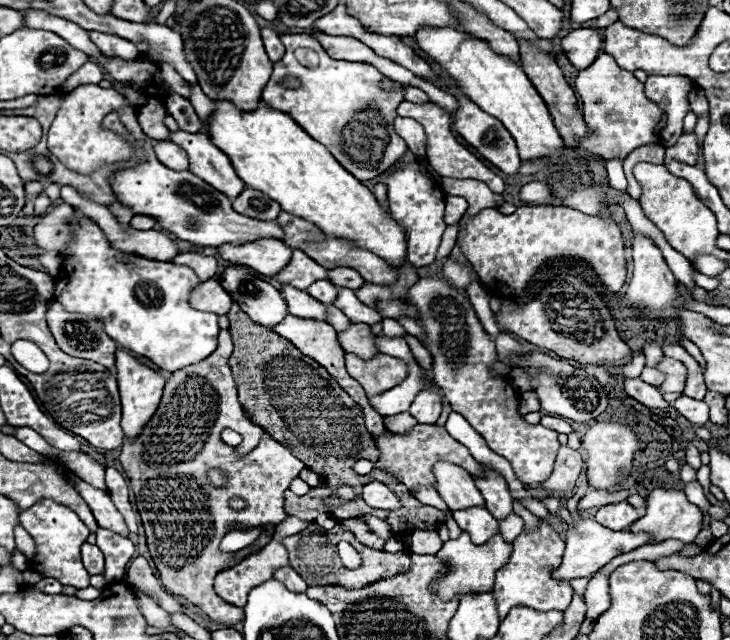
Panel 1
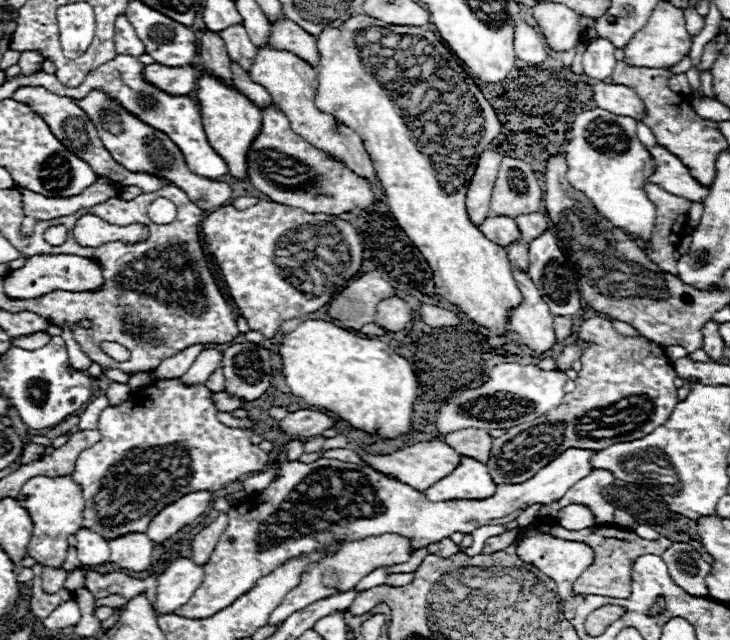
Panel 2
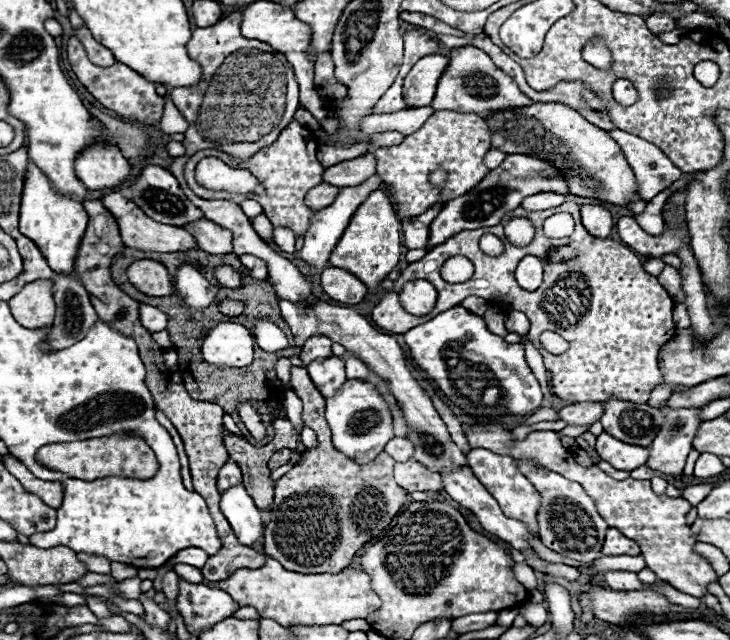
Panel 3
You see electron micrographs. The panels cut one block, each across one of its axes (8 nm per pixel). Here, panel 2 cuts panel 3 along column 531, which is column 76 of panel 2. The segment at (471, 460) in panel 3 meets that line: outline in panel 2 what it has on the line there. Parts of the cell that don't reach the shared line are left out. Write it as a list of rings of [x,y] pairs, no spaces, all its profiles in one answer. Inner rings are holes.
[[[34,476],[30,478],[22,490],[18,492],[18,504],[28,510],[34,530],[28,544],[28,556],[32,556],[42,566],[54,566],[62,568],[62,562],[66,558],[68,548],[68,536],[78,532],[78,526],[82,524],[82,512],[84,512],[84,496],[78,486],[78,482],[72,480],[72,476]]]

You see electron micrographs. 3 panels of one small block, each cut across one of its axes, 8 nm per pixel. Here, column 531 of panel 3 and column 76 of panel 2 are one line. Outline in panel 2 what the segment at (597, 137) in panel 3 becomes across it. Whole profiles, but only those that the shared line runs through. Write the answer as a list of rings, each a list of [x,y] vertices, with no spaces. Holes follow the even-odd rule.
[[[24,86],[24,88],[18,88],[14,94],[12,94],[14,100],[26,104],[32,112],[38,112],[38,116],[42,116],[42,120],[46,120],[46,124],[52,128],[52,134],[72,152],[76,154],[78,158],[86,160],[90,164],[90,168],[98,174],[98,176],[106,176],[106,178],[112,178],[114,182],[120,182],[122,186],[138,186],[142,188],[142,192],[156,192],[160,190],[162,186],[170,184],[158,176],[150,176],[150,174],[138,174],[138,172],[130,172],[126,168],[122,168],[116,160],[112,160],[110,152],[104,148],[104,144],[100,142],[98,138],[98,132],[94,128],[94,124],[90,122],[90,118],[86,116],[86,112],[82,108],[78,108],[70,98],[66,96],[56,96],[52,92],[48,92],[46,88],[42,86]]]

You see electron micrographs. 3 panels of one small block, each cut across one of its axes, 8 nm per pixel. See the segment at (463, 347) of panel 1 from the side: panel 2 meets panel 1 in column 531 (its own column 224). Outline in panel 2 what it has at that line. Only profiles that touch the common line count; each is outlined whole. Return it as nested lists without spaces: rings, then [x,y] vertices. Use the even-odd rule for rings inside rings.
[[[168,378],[156,380],[134,392],[132,400],[120,406],[108,406],[100,414],[98,432],[102,432],[102,440],[78,456],[72,472],[86,500],[86,514],[82,520],[86,528],[102,534],[106,540],[128,532],[146,532],[150,520],[174,500],[198,490],[214,492],[224,488],[224,484],[240,480],[248,472],[262,472],[266,468],[270,456],[250,442],[252,432],[224,426],[216,418],[218,410],[210,396],[212,392],[204,384],[184,386],[180,378]]]

